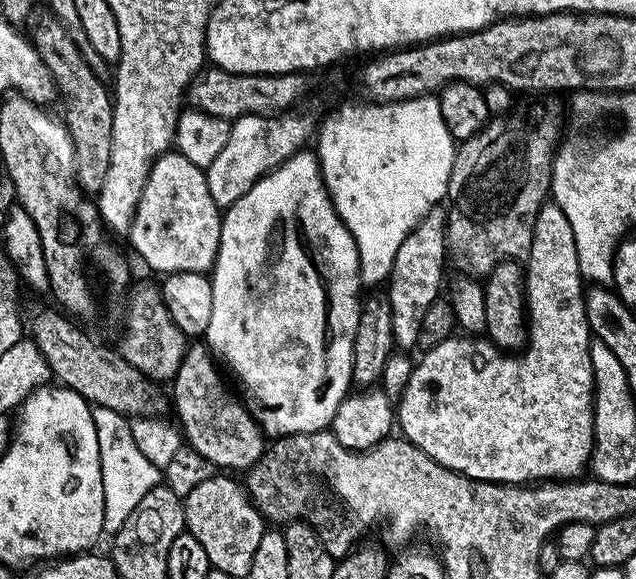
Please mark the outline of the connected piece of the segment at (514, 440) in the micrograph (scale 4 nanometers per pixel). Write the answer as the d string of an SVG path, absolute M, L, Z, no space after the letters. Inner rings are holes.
M546 200L537 211L537 223L533 223L533 243L529 255L525 258L525 276L527 279L527 343L516 355L511 351L498 349L493 342L479 335L452 335L446 337L437 347L426 350L423 358L414 362L408 385L397 402L397 425L402 436L412 441L425 455L453 471L463 473L478 481L496 481L502 485L526 485L538 483L544 479L569 481L580 476L582 469L588 468L591 449L595 445L595 380L591 362L591 342L593 334L585 315L585 282L577 263L577 239L573 239L573 226L565 219L565 211L557 207L553 200Z

